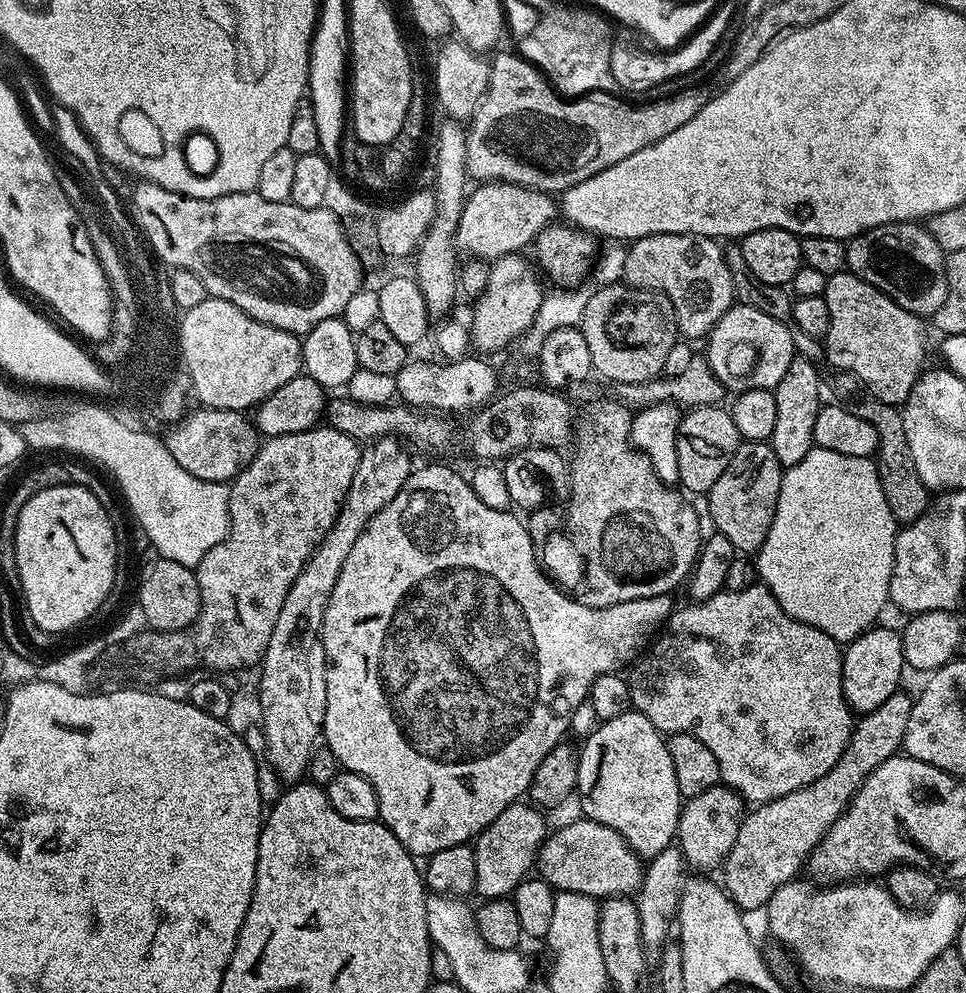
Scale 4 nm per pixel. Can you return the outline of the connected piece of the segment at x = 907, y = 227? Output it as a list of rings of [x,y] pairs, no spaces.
[[[916,222],[871,228],[853,236],[844,250],[847,271],[885,292],[902,310],[921,318],[935,317],[942,302],[946,302],[945,255],[927,227]]]

